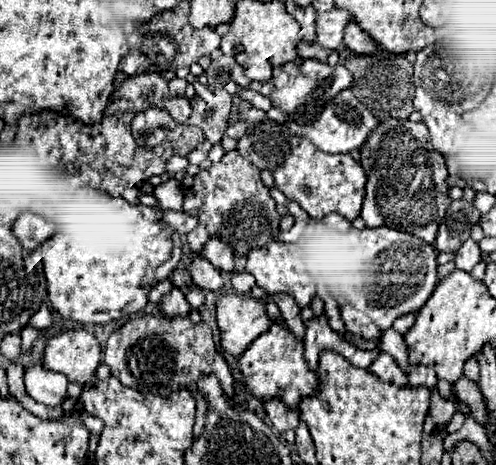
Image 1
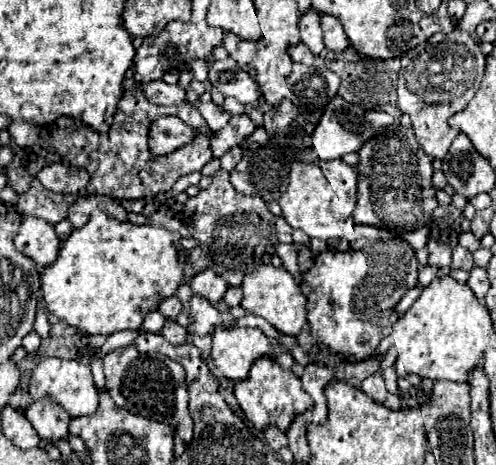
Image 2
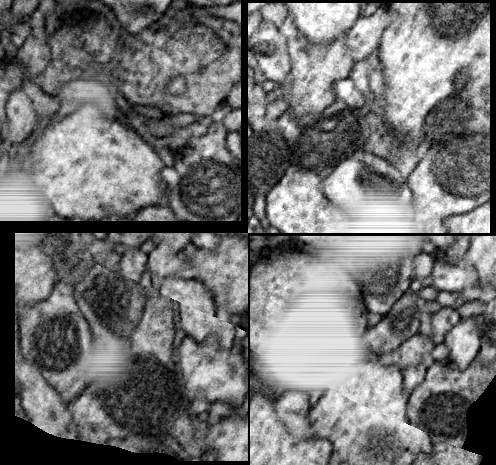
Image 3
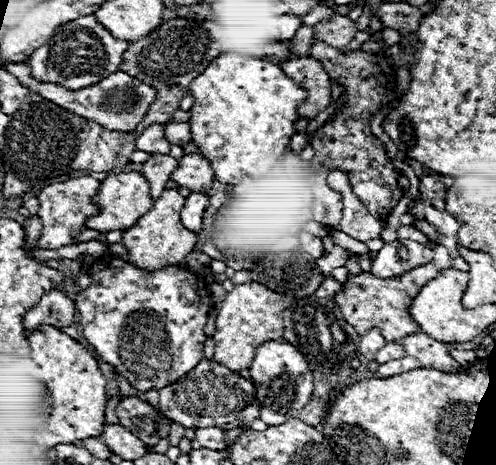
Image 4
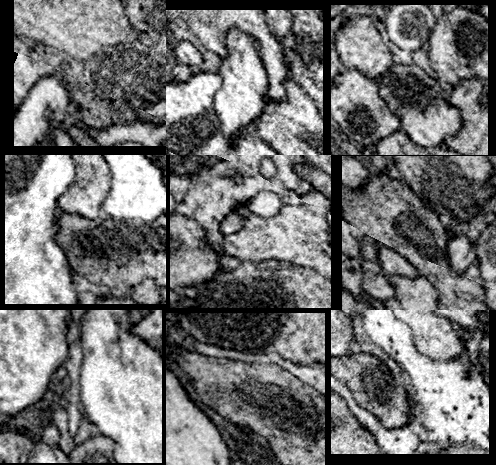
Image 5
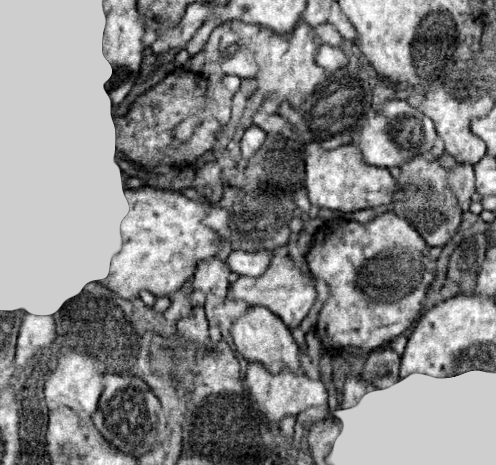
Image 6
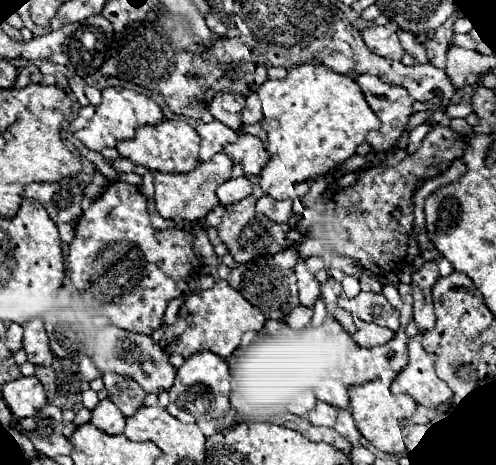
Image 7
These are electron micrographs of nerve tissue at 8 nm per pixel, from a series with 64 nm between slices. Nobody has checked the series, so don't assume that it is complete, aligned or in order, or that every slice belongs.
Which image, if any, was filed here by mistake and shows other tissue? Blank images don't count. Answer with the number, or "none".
5

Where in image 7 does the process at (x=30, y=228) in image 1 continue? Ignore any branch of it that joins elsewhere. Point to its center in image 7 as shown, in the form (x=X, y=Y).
(x=378, y=39)

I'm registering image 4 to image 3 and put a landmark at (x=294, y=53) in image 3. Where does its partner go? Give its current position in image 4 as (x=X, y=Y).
(x=403, y=286)

